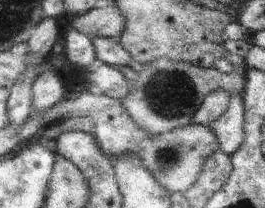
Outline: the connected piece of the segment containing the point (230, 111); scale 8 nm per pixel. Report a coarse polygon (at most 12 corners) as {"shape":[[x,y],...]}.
{"shape":[[242,95],[209,124],[219,149],[230,156],[244,138]]}

